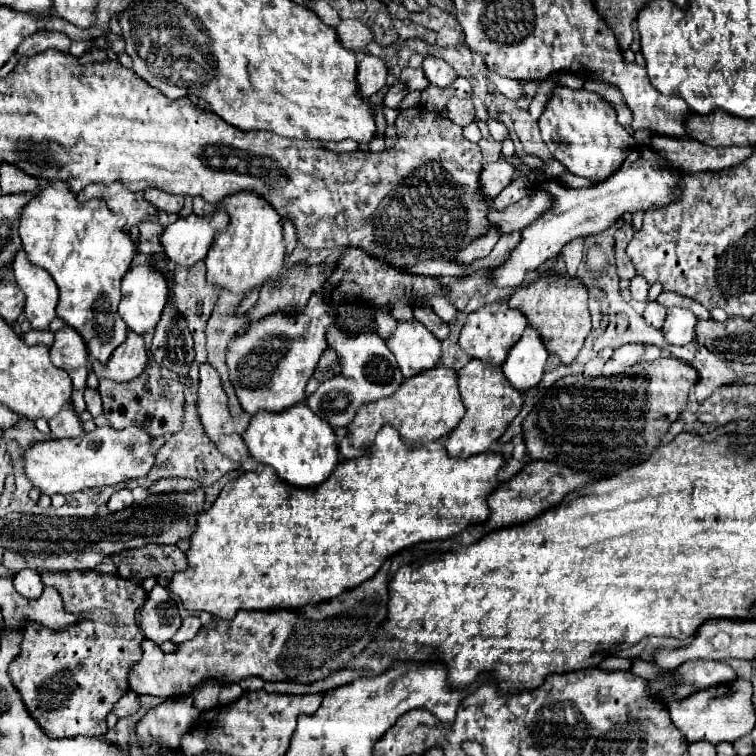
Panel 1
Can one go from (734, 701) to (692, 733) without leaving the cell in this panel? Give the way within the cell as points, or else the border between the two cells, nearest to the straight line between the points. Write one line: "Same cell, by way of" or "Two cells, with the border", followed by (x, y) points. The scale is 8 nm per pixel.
Same cell, by way of (713, 716)

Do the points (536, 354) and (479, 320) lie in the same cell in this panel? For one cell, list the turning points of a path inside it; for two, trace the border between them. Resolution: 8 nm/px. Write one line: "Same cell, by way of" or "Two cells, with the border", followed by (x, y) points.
Two cells, with the border (501, 367), (507, 359), (509, 350), (519, 341), (528, 325)

